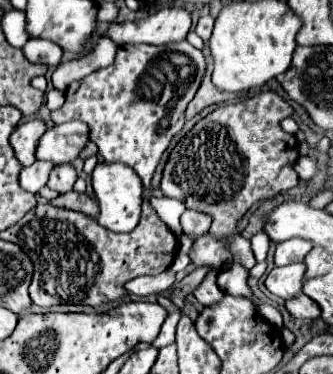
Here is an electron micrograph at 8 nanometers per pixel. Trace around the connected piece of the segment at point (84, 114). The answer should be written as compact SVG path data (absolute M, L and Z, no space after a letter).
M186 39L168 45L122 45L112 65L90 73L76 83L72 91L66 91L66 103L52 113L56 125L70 119L86 123L90 127L90 141L98 145L98 155L104 161L118 161L132 167L142 179L144 193L152 201L152 207L176 235L182 235L180 215L186 207L176 199L152 197L150 181L162 153L186 121L186 105L198 91L204 69L206 61L202 51L192 47Z

